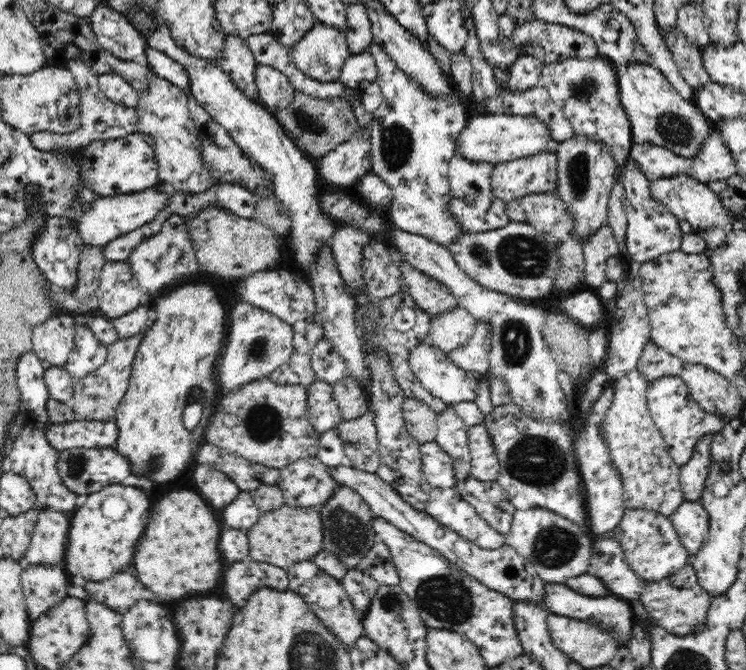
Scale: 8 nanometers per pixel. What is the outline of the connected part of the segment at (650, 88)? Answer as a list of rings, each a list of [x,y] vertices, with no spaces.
[[[632,63],[622,67],[613,64],[617,73],[620,100],[628,119],[630,119],[633,144],[654,144],[664,147],[675,154],[690,160],[700,154],[700,147],[708,135],[715,129],[715,124],[692,102],[688,102],[672,86],[662,71],[648,63]]]

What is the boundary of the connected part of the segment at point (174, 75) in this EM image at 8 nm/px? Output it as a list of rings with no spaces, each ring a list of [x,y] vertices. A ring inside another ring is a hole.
[[[147,47],[142,61],[148,64],[149,70],[154,71],[158,77],[170,81],[184,91],[190,90],[190,79],[184,65],[172,60],[166,53]]]

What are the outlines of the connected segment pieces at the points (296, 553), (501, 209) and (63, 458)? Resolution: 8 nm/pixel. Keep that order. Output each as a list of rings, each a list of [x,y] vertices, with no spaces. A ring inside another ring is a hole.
[[[286,504],[276,510],[262,511],[258,522],[248,532],[250,542],[250,560],[270,563],[285,569],[296,562],[312,560],[320,550],[323,550],[324,529],[320,511],[314,507],[292,507]]]
[[[457,154],[452,158],[448,170],[449,179],[449,212],[452,219],[467,233],[489,232],[504,228],[510,224],[511,219],[507,214],[507,204],[502,199],[495,197],[491,186],[491,177],[494,165],[491,163],[472,163],[466,161],[462,155]]]
[[[113,447],[71,448],[60,451],[56,467],[58,467],[58,473],[60,473],[64,485],[81,498],[77,501],[78,507],[84,503],[83,499],[89,494],[102,490],[106,485],[118,484],[119,482],[128,484],[128,478],[132,476],[130,461],[120,455]]]

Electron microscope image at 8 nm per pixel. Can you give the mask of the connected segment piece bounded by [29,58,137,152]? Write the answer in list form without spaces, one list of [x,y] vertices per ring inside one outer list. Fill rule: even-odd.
[[[74,58],[66,64],[66,68],[73,74],[79,92],[79,107],[81,123],[78,130],[68,135],[55,135],[50,131],[31,133],[29,139],[31,144],[42,151],[78,151],[93,141],[106,141],[122,138],[128,134],[137,132],[137,112],[135,108],[122,107],[114,104],[106,98],[106,95],[98,86],[99,74],[94,72],[81,58]]]

